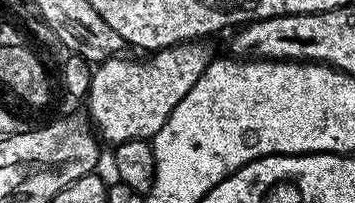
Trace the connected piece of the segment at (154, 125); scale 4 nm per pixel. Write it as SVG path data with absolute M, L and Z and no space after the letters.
M191 40L151 52L147 60L125 60L125 55L119 54L97 65L88 93L88 116L97 135L110 146L153 138L210 64L212 53L206 44L209 43Z

